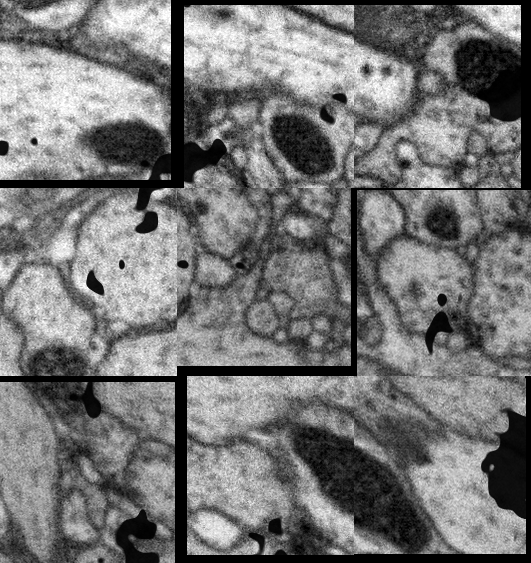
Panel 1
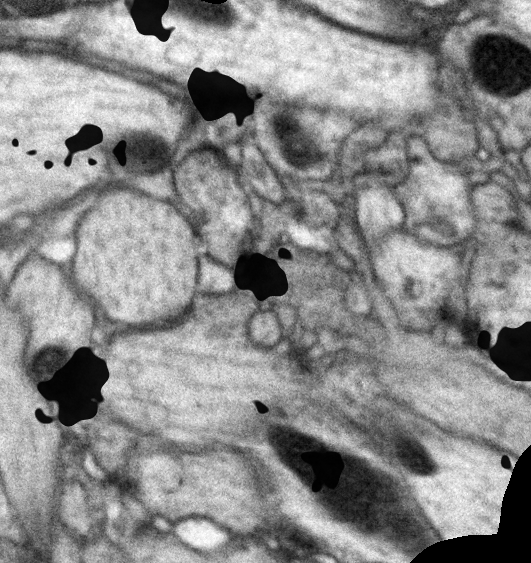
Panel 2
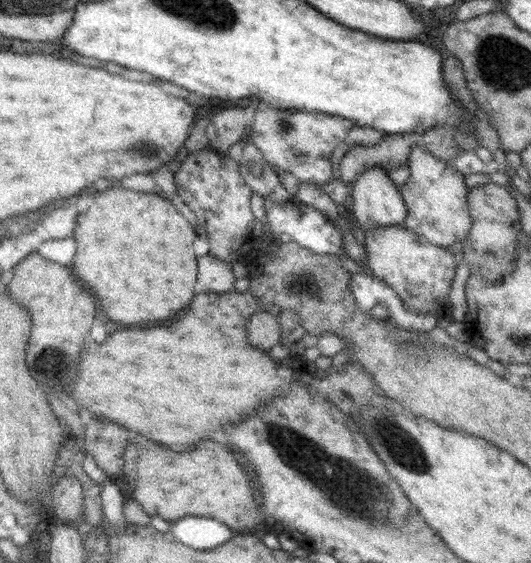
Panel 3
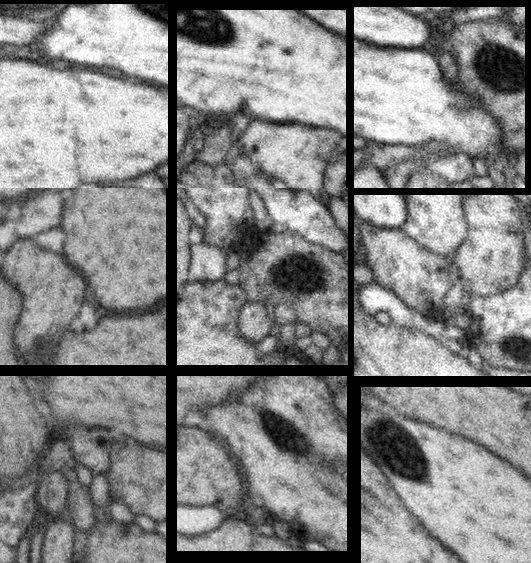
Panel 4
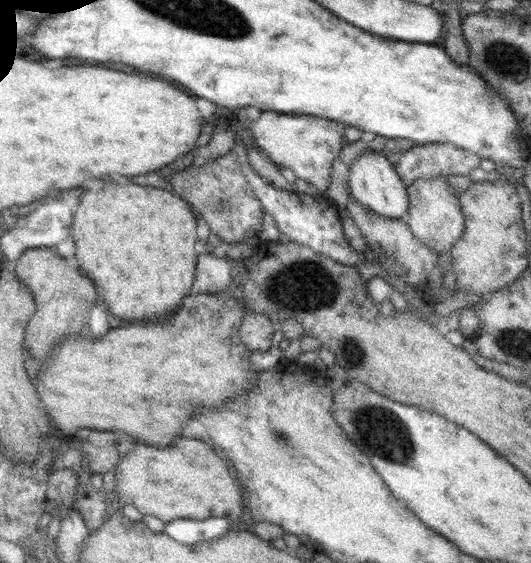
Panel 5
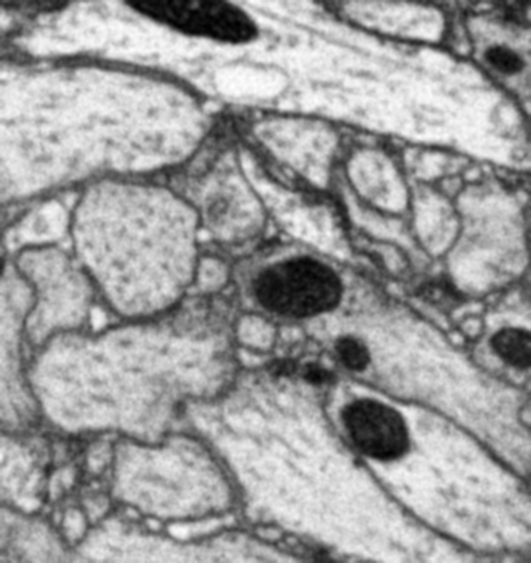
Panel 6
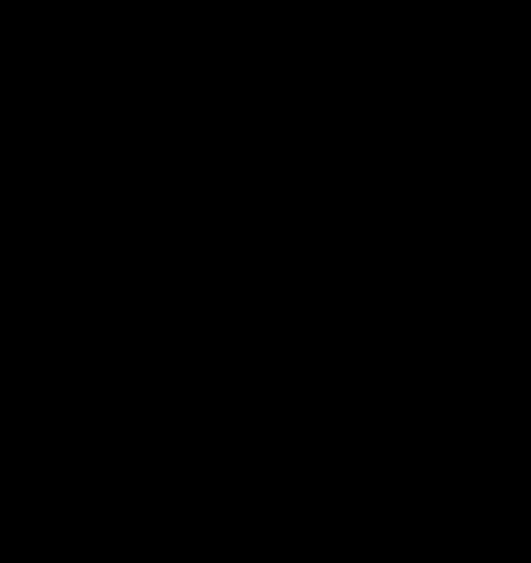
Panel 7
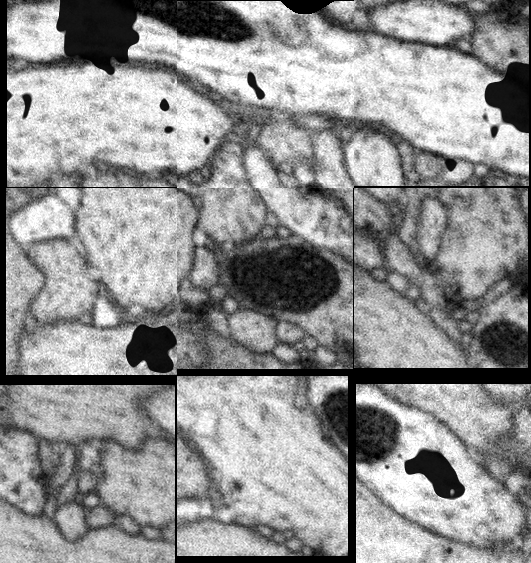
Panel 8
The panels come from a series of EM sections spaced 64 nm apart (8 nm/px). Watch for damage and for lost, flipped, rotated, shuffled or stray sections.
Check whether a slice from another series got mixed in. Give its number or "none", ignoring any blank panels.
none

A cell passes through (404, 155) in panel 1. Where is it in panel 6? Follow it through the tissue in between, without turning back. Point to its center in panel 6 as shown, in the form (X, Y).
(433, 219)

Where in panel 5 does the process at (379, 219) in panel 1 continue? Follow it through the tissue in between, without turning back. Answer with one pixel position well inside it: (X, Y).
(373, 180)

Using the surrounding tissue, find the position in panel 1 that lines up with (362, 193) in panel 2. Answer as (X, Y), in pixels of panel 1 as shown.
(364, 194)

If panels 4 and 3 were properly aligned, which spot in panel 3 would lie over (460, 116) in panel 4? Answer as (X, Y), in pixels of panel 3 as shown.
(466, 109)

